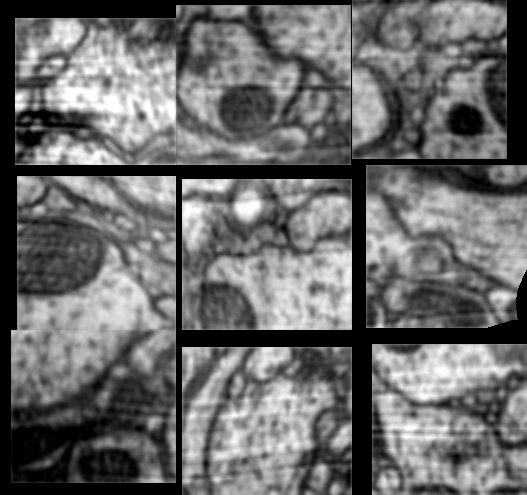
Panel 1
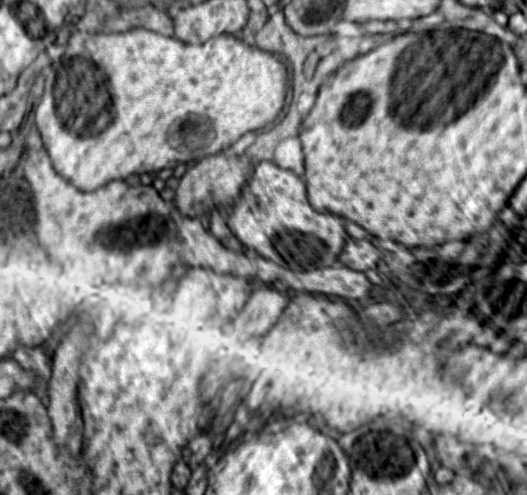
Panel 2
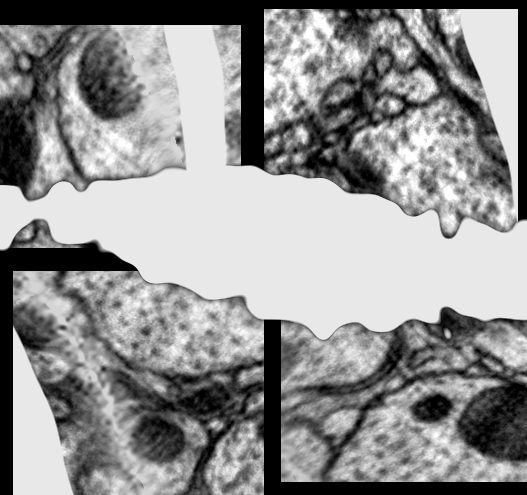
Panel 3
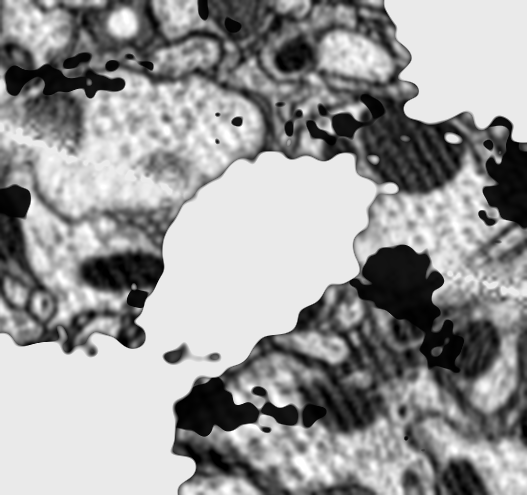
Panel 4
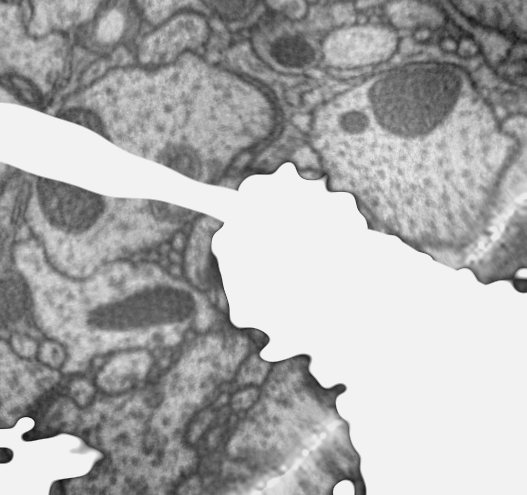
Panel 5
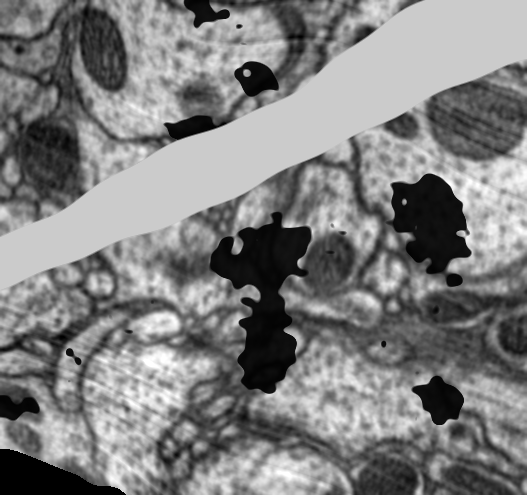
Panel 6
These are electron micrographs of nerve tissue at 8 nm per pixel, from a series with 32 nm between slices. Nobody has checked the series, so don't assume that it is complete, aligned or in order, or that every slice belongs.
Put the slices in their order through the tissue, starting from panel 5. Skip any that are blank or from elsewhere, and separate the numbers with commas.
5, 4, 2, 3, 6, 1

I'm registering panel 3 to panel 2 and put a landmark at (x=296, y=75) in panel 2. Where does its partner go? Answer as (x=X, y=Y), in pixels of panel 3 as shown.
(x=404, y=357)

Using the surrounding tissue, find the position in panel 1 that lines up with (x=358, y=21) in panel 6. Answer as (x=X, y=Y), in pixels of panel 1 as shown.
(x=450, y=100)

